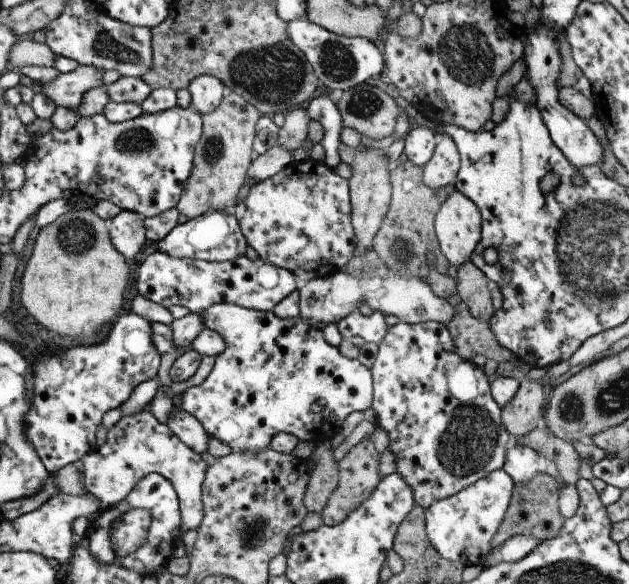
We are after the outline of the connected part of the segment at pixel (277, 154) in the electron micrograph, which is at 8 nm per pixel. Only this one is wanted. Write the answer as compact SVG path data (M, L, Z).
M277 145L268 149L264 154L258 154L251 162L246 175L246 182L253 185L269 179L283 168L286 168L292 161L289 150Z

